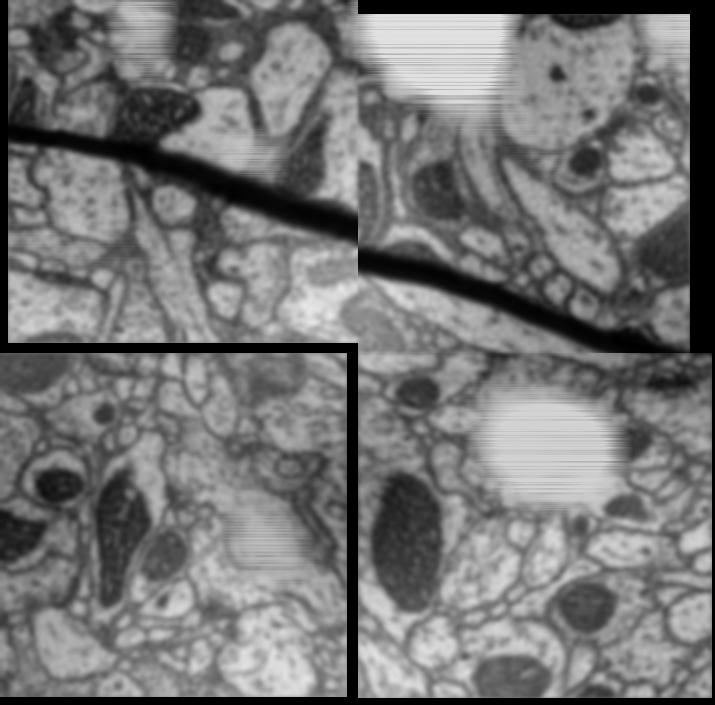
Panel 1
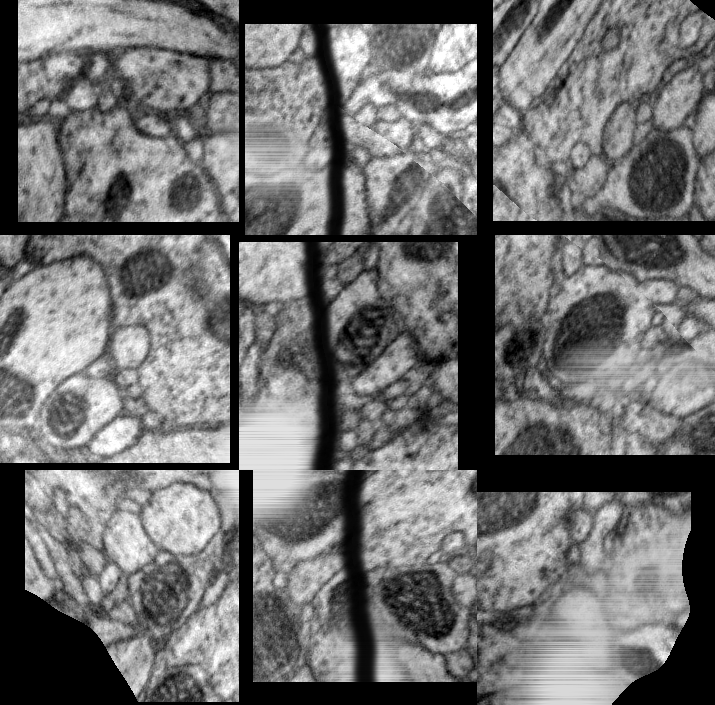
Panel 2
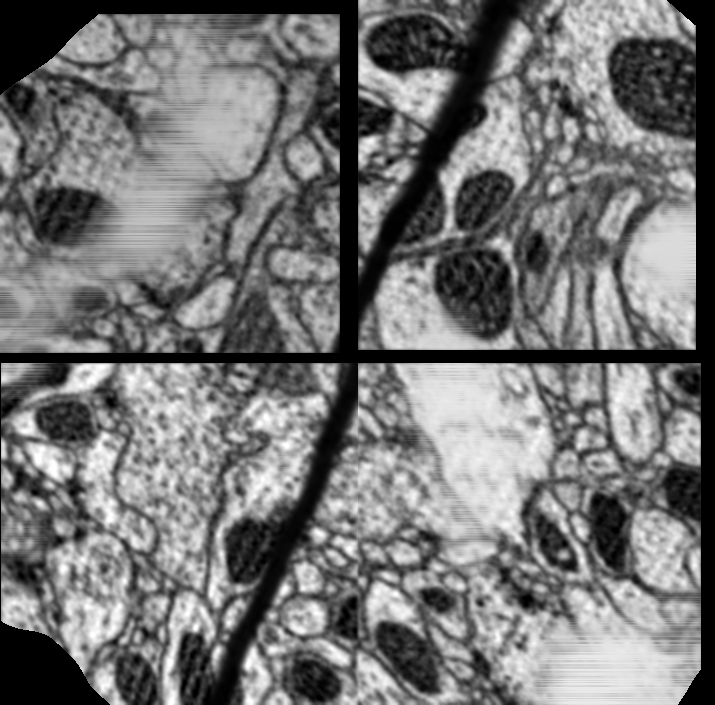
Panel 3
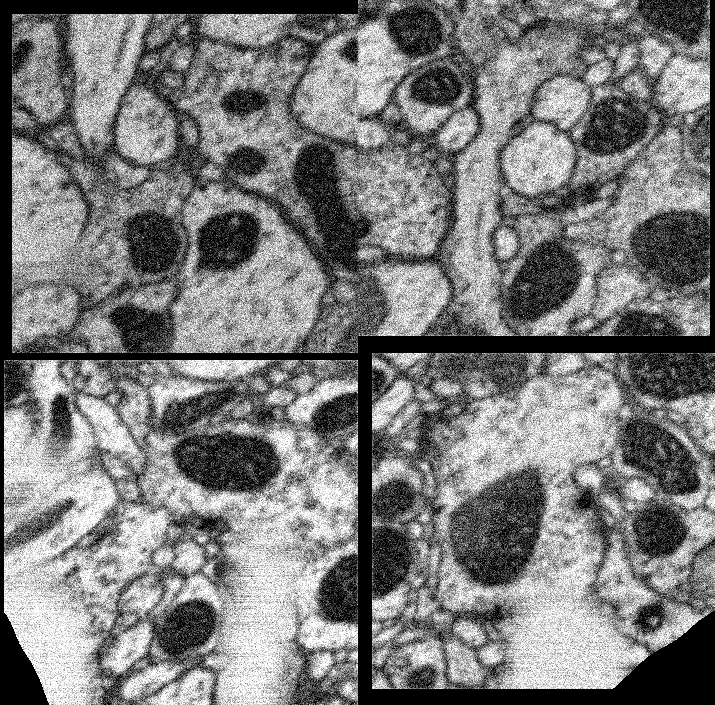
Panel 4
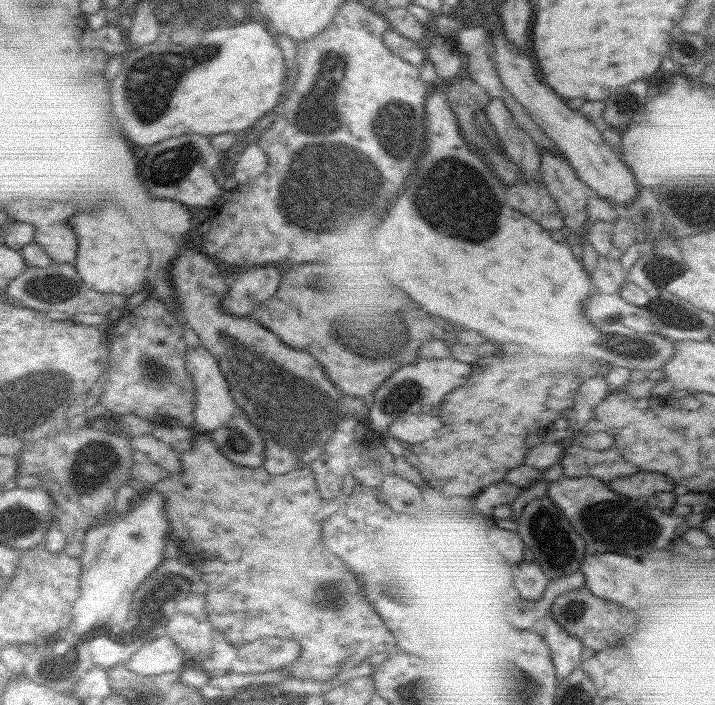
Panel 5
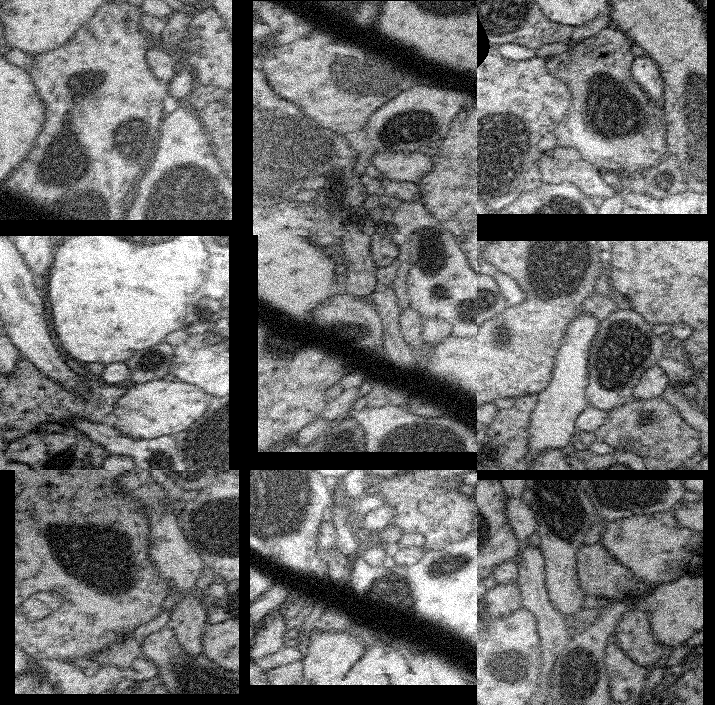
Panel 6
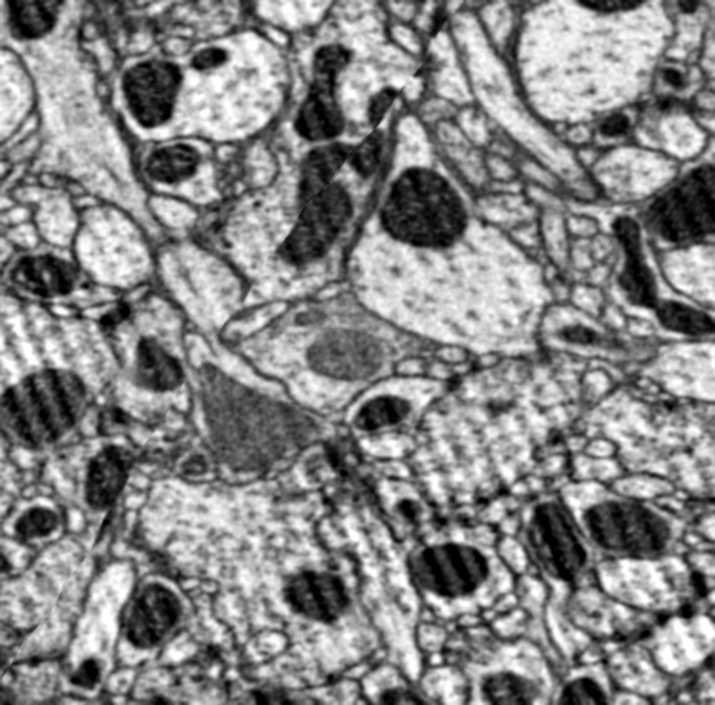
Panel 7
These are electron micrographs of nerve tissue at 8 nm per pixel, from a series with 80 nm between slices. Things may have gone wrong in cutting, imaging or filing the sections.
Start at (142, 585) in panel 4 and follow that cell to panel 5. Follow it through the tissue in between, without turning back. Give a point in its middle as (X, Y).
(642, 484)

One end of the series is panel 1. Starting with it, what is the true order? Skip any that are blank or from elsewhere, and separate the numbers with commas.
1, 3, 5, 7, 6, 2, 4

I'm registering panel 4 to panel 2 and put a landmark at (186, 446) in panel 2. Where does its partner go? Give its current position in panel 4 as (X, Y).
(468, 196)

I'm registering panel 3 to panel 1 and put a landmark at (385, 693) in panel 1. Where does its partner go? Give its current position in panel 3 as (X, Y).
(175, 628)

